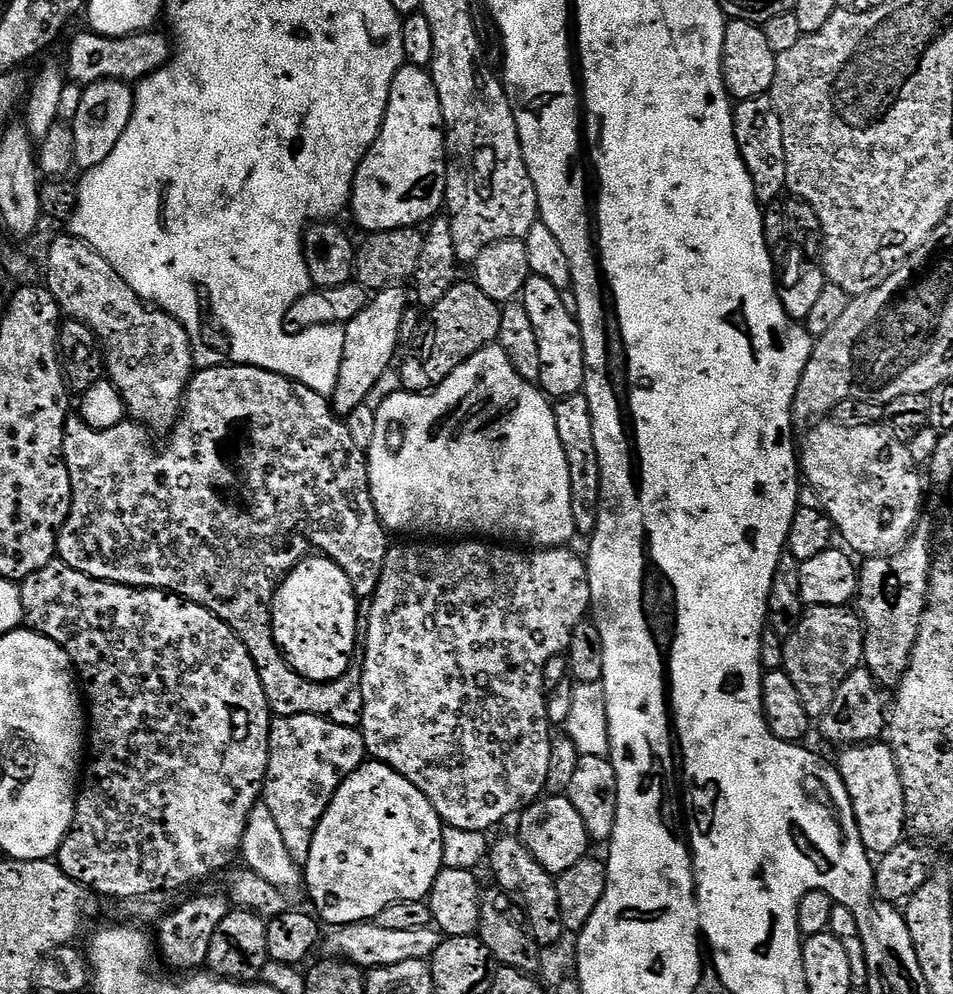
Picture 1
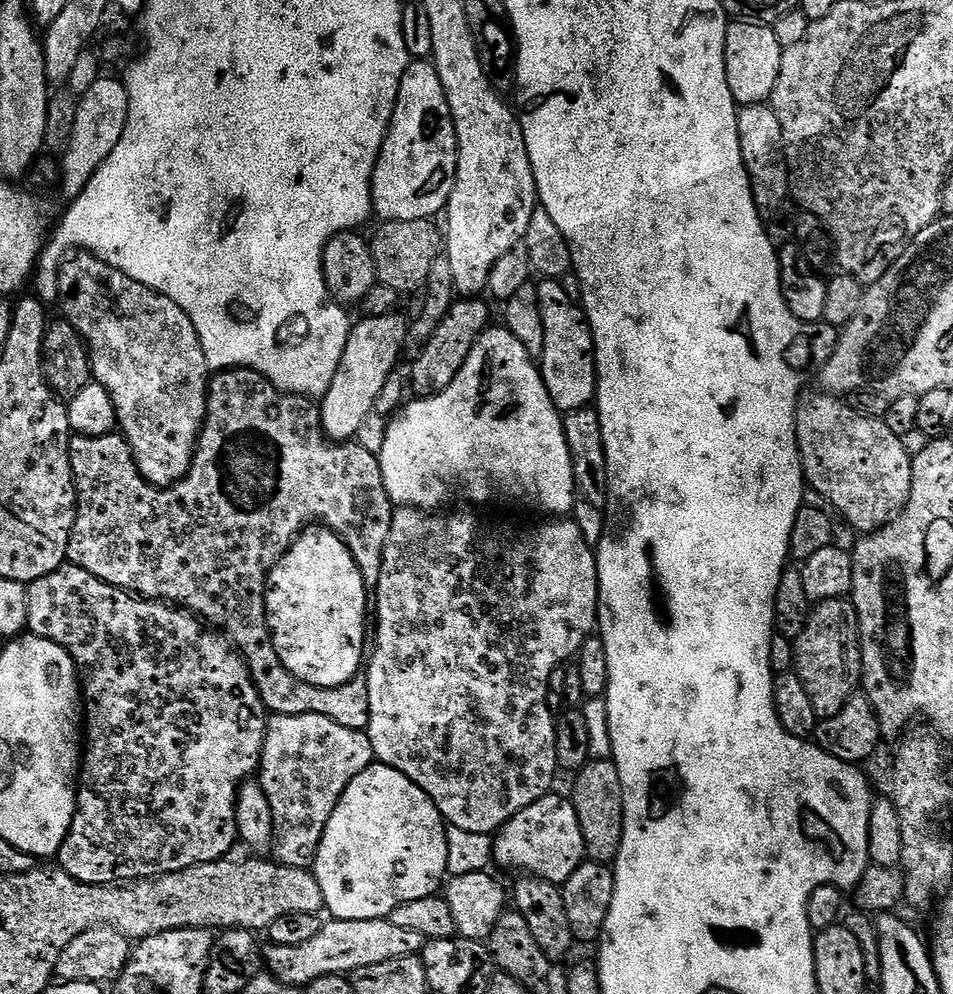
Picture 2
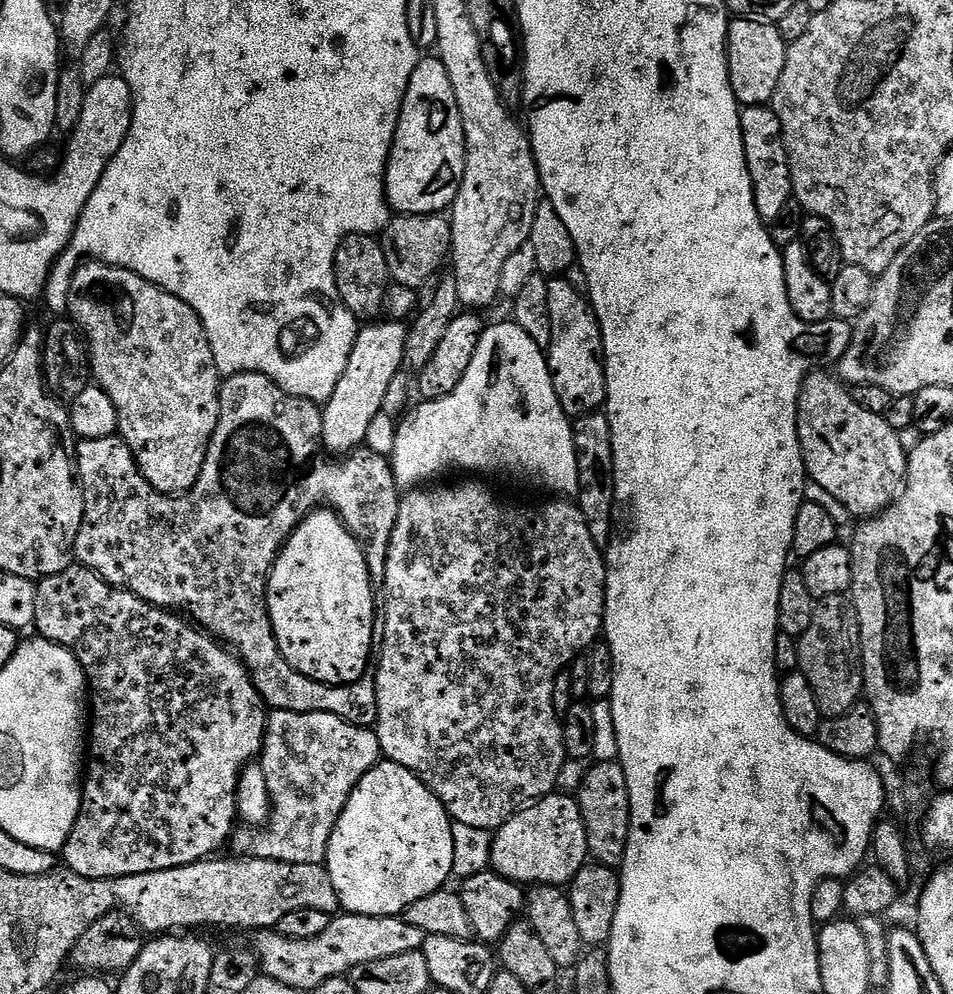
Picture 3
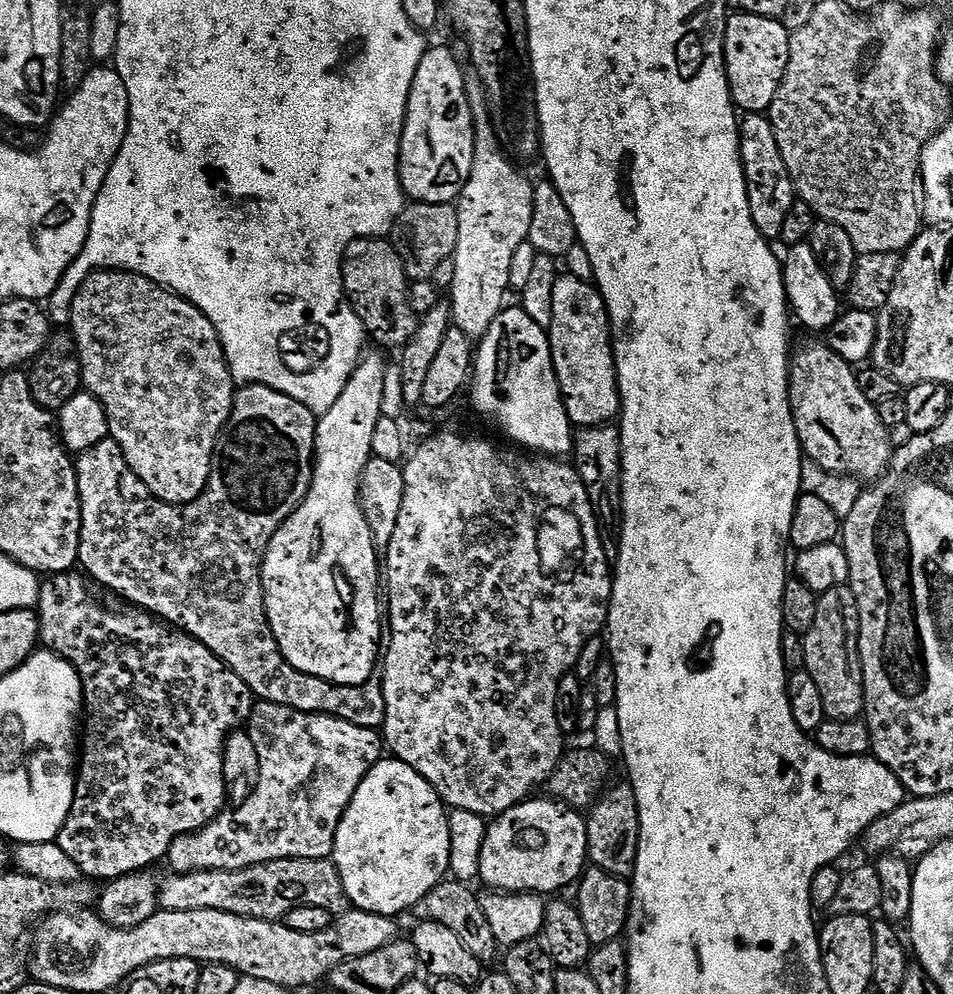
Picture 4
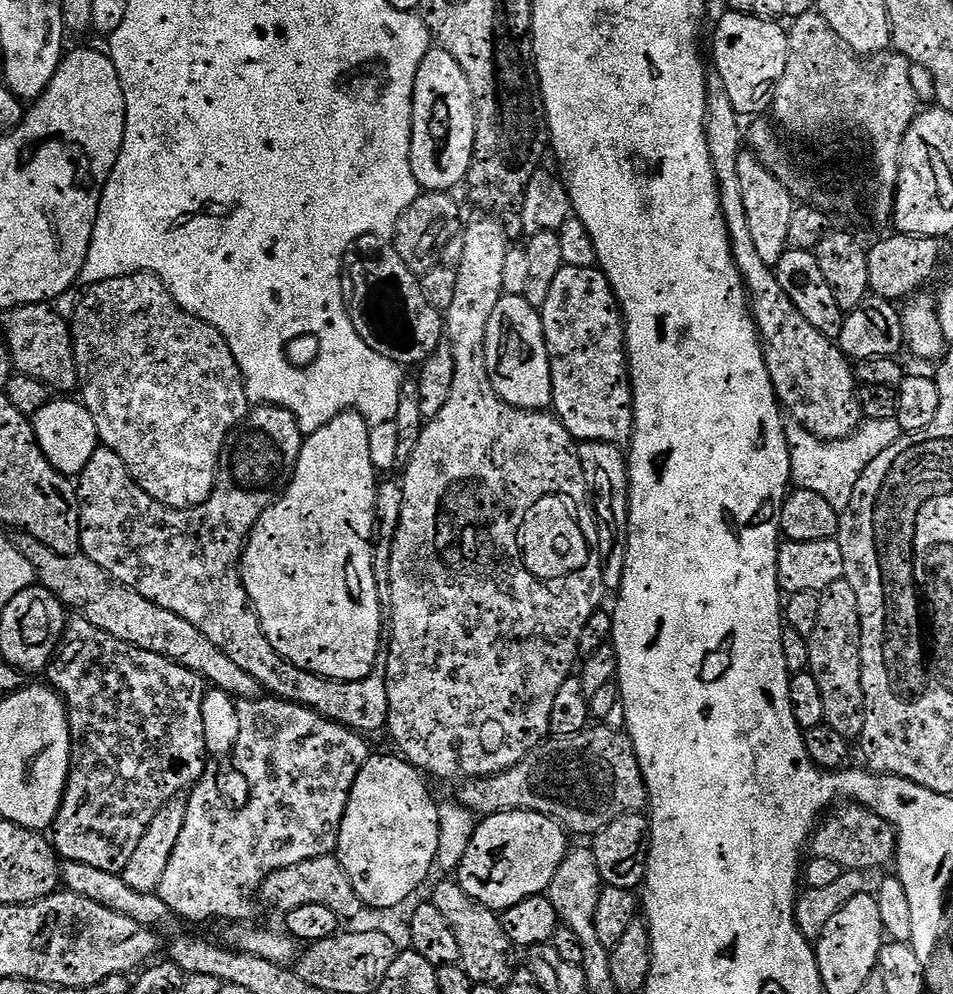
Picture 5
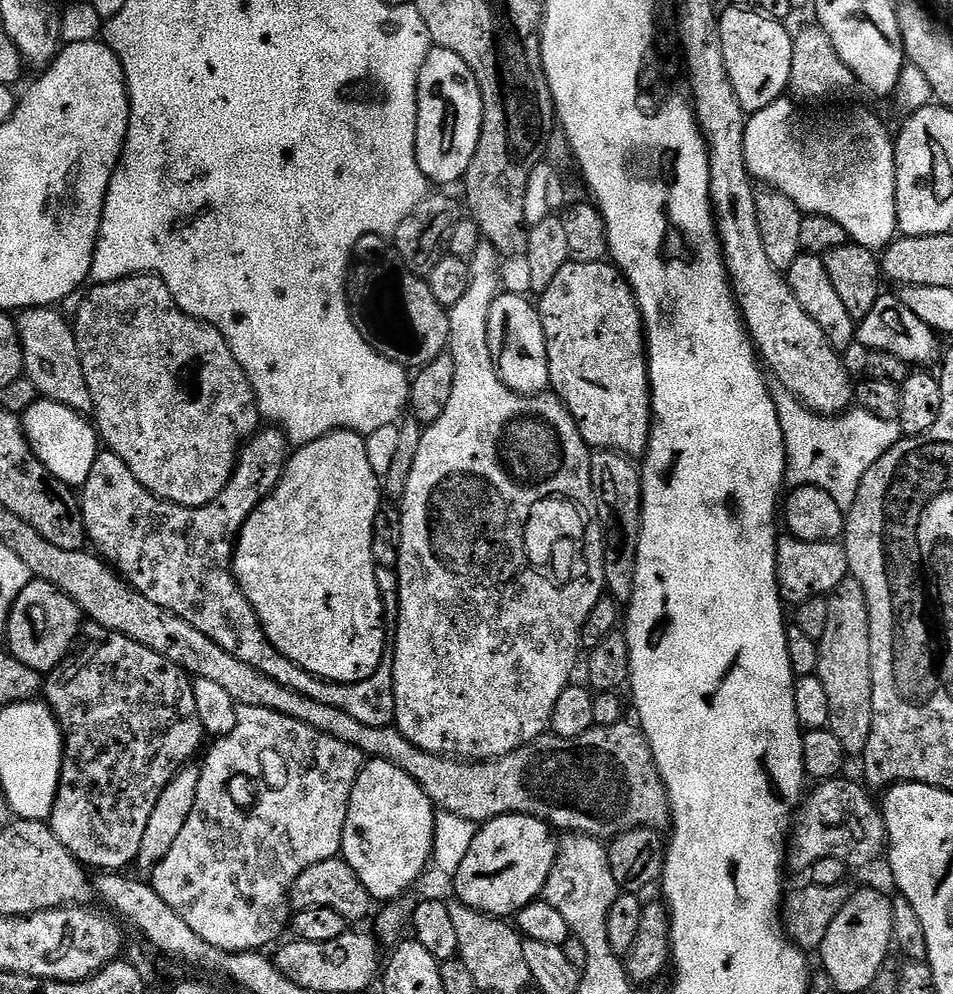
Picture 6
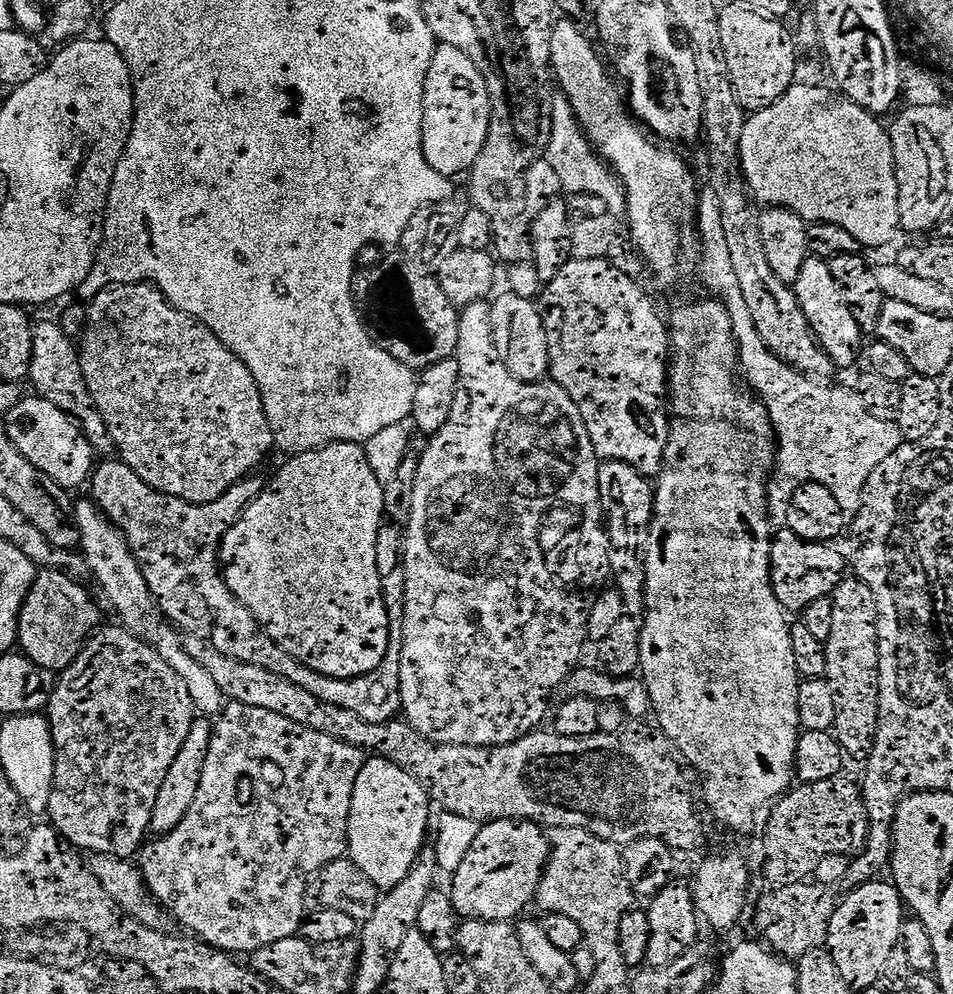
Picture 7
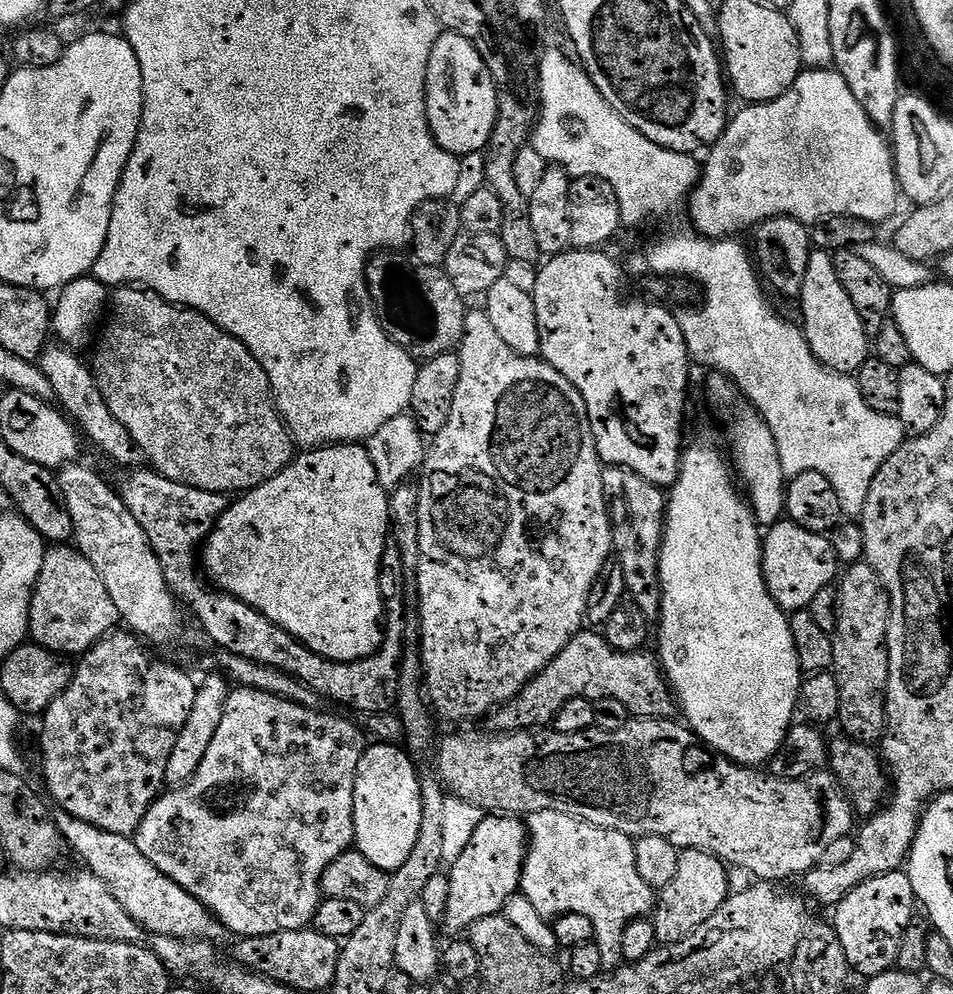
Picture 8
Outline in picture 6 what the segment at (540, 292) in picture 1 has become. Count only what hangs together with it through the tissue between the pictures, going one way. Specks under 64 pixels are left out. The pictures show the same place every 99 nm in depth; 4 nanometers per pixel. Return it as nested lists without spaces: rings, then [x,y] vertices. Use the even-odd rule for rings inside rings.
[[[569,259],[554,282],[539,297],[538,311],[546,334],[551,391],[560,397],[574,418],[589,449],[618,452],[629,458],[643,457],[652,432],[652,389],[648,386],[648,353],[644,320],[620,269],[611,262],[578,262]]]

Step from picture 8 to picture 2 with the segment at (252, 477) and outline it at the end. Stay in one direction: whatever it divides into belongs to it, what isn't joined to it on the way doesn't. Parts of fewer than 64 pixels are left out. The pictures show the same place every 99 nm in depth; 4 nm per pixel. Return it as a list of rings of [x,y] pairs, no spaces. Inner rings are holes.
[[[83,250],[69,255],[61,263],[59,304],[64,311],[61,312],[63,319],[78,329],[88,345],[95,383],[102,385],[114,402],[119,431],[132,447],[140,475],[157,486],[171,486],[183,480],[192,465],[200,429],[208,413],[210,383],[206,354],[202,354],[198,330],[194,330],[194,322],[186,318],[186,310]]]

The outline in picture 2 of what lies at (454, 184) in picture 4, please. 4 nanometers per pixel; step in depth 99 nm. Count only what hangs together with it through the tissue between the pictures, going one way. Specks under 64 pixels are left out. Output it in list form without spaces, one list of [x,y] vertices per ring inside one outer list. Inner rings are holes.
[[[416,58],[408,65],[408,69],[402,74],[402,82],[398,86],[398,98],[394,106],[392,121],[388,127],[388,133],[384,135],[384,145],[376,156],[376,164],[373,166],[371,177],[371,204],[373,213],[381,221],[389,220],[432,220],[436,215],[443,213],[448,207],[448,199],[452,193],[452,180],[456,176],[456,131],[450,114],[450,106],[446,102],[446,90],[442,90],[442,80],[438,78],[436,65],[424,58]]]

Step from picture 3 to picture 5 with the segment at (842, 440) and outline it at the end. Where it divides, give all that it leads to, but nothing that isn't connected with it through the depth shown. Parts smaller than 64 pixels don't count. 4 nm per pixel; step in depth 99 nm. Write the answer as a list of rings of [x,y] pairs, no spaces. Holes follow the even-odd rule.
[[[738,178],[726,180],[726,188],[720,188],[720,200],[724,205],[737,263],[750,285],[753,315],[764,341],[764,361],[770,370],[777,400],[795,423],[820,440],[844,440],[853,436],[862,424],[862,409],[856,376],[852,373],[848,356],[841,351],[839,343],[814,330],[814,326],[798,314],[798,306],[794,306],[786,290],[782,290],[775,271],[758,258],[742,200],[742,182],[738,182]]]

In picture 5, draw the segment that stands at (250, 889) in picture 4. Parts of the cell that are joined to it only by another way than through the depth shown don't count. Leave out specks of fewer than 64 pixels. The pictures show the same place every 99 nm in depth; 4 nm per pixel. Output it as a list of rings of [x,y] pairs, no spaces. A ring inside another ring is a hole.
[[[335,855],[310,858],[306,862],[298,862],[298,866],[278,870],[265,878],[264,883],[260,885],[258,896],[270,907],[277,908],[280,914],[298,910],[298,906],[326,906],[334,910],[334,914],[340,917],[341,921],[348,922],[362,911],[358,894]]]

